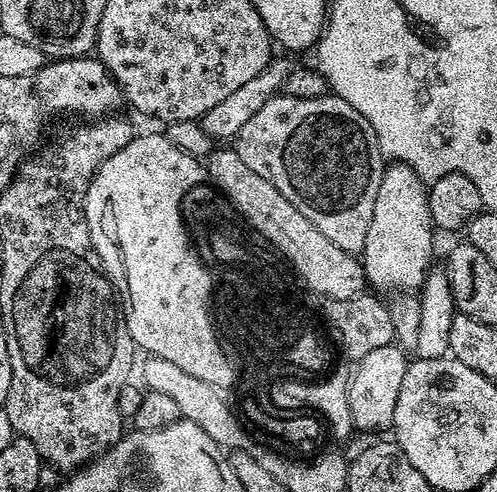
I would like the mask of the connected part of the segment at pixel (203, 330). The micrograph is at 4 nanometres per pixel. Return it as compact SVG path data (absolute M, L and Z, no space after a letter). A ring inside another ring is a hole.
M132 139L128 145L121 147L121 151L117 151L117 155L105 159L105 163L99 165L95 176L91 178L87 194L83 197L83 214L89 227L91 246L97 251L103 266L119 265L119 273L123 276L121 312L123 322L127 325L127 330L135 346L142 352L144 349L144 354L169 359L169 363L181 367L181 371L185 371L185 375L193 375L193 379L201 379L201 383L209 383L215 386L216 390L226 391L227 381L231 381L231 368L227 366L227 361L223 361L223 353L219 353L219 345L215 345L215 337L211 337L211 325L207 325L207 305L211 302L207 293L207 273L203 273L203 269L199 269L199 261L195 261L195 257L191 257L191 253L187 253L187 241L183 241L183 229L179 229L179 221L183 218L181 207L185 203L185 198L188 193L199 187L202 181L205 181L205 165L200 158L178 149L173 142L166 139L160 139L160 141Z

